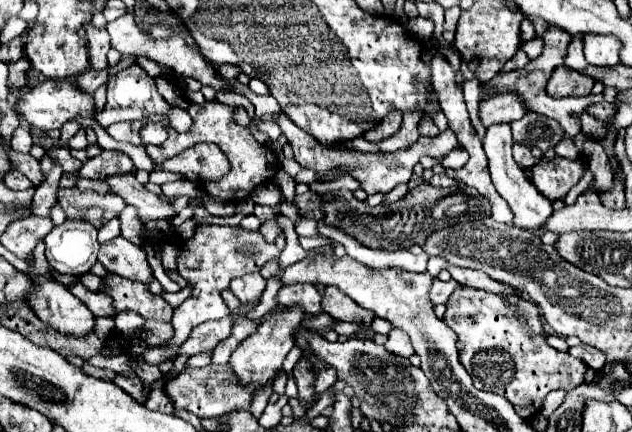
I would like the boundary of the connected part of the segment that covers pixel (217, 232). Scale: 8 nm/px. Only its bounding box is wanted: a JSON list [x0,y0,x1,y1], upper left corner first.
[144,224,280,364]

